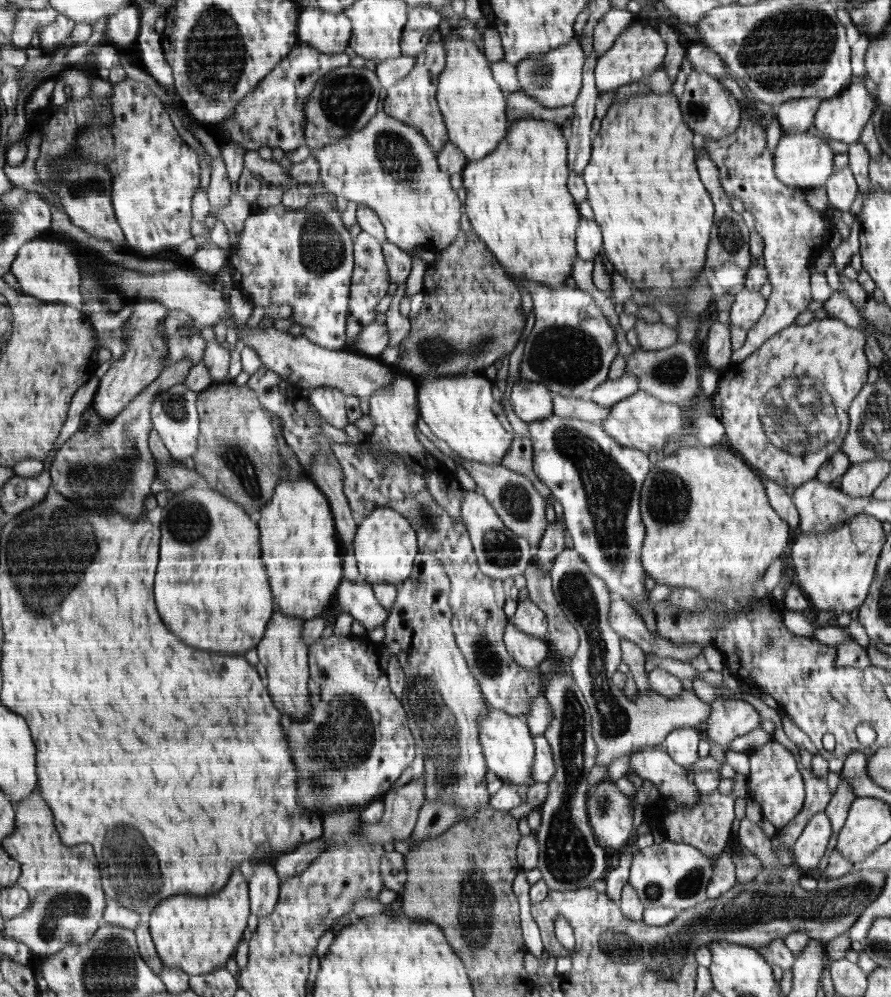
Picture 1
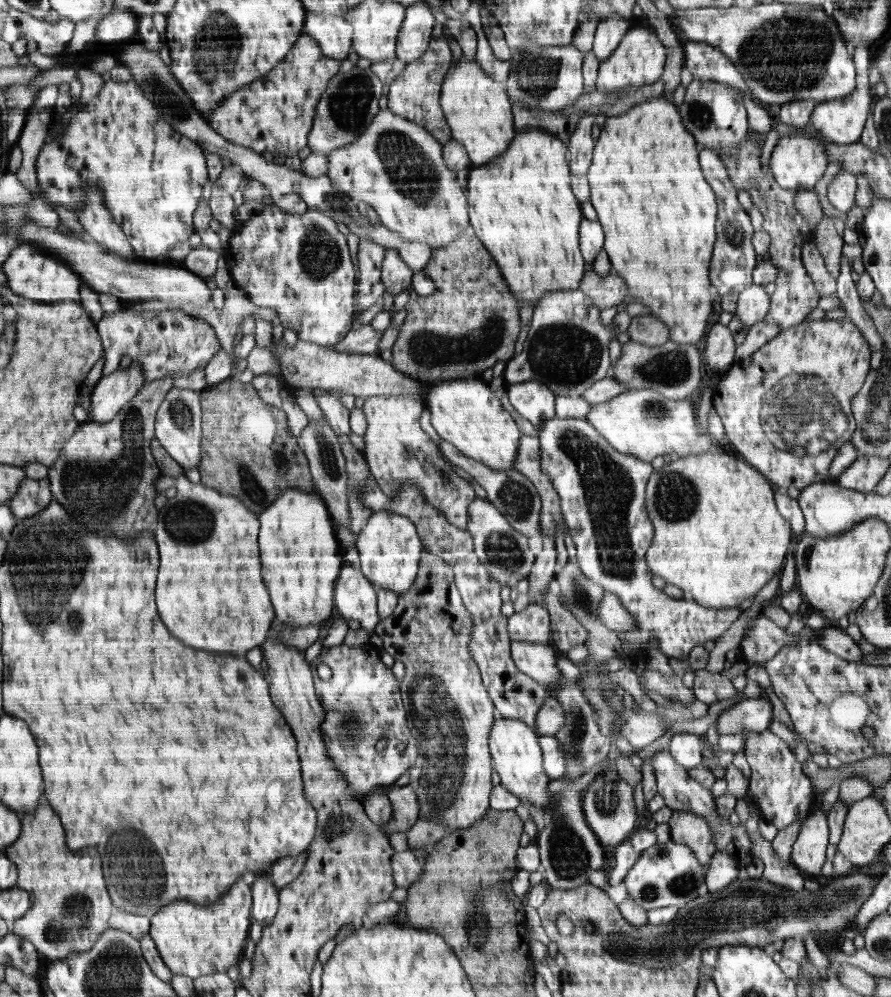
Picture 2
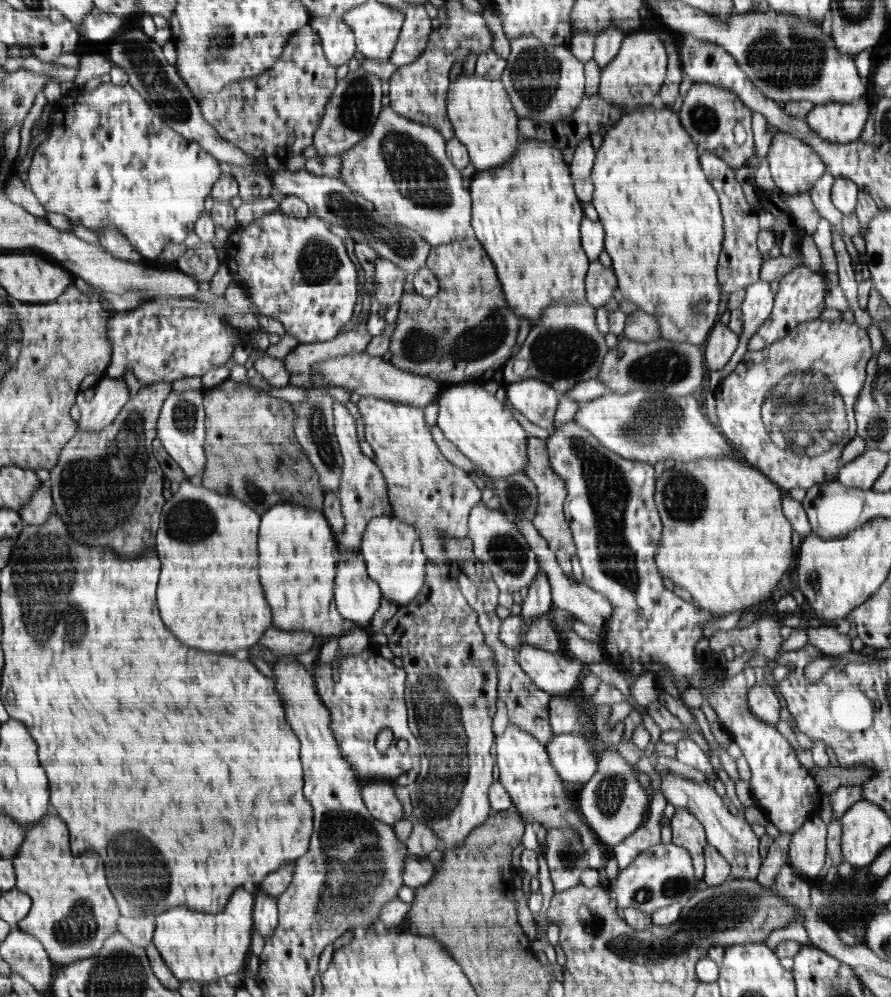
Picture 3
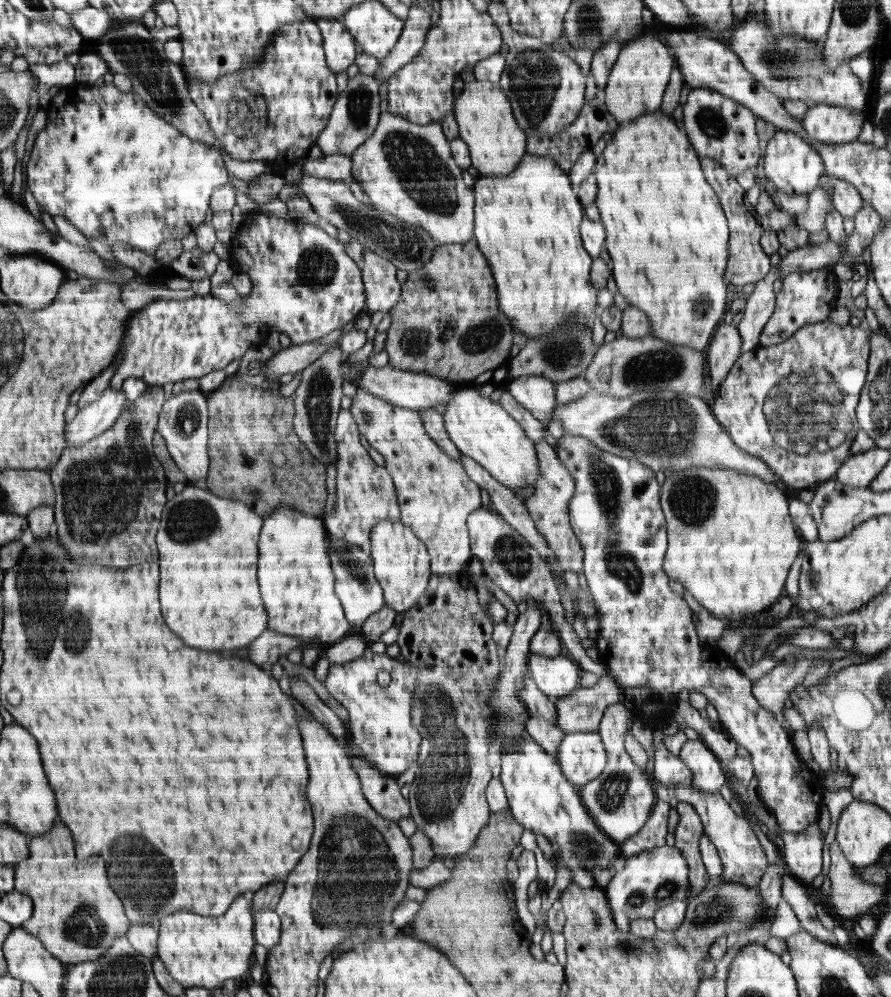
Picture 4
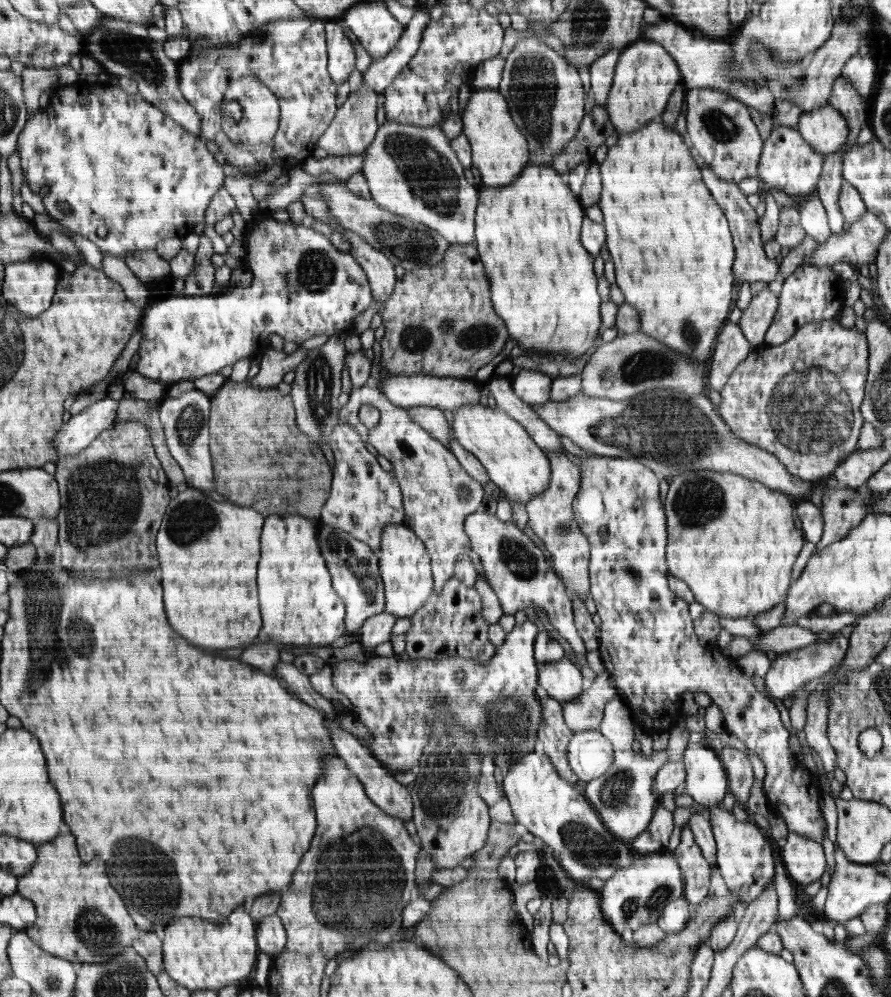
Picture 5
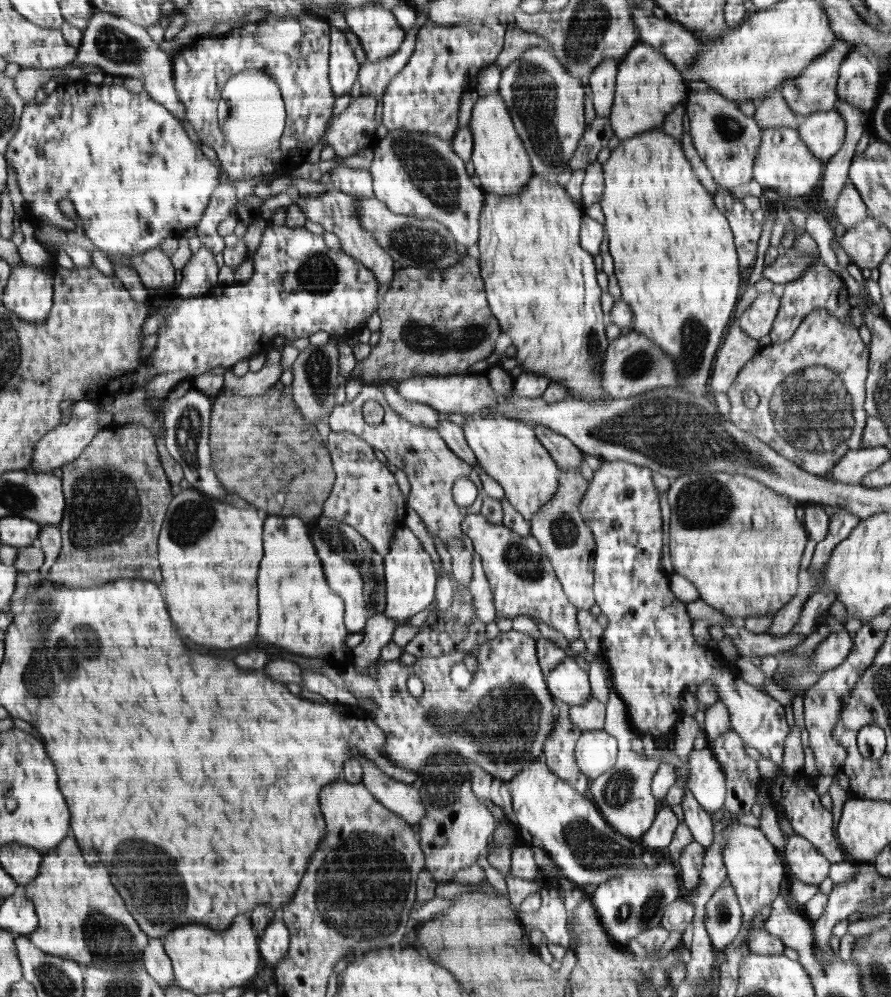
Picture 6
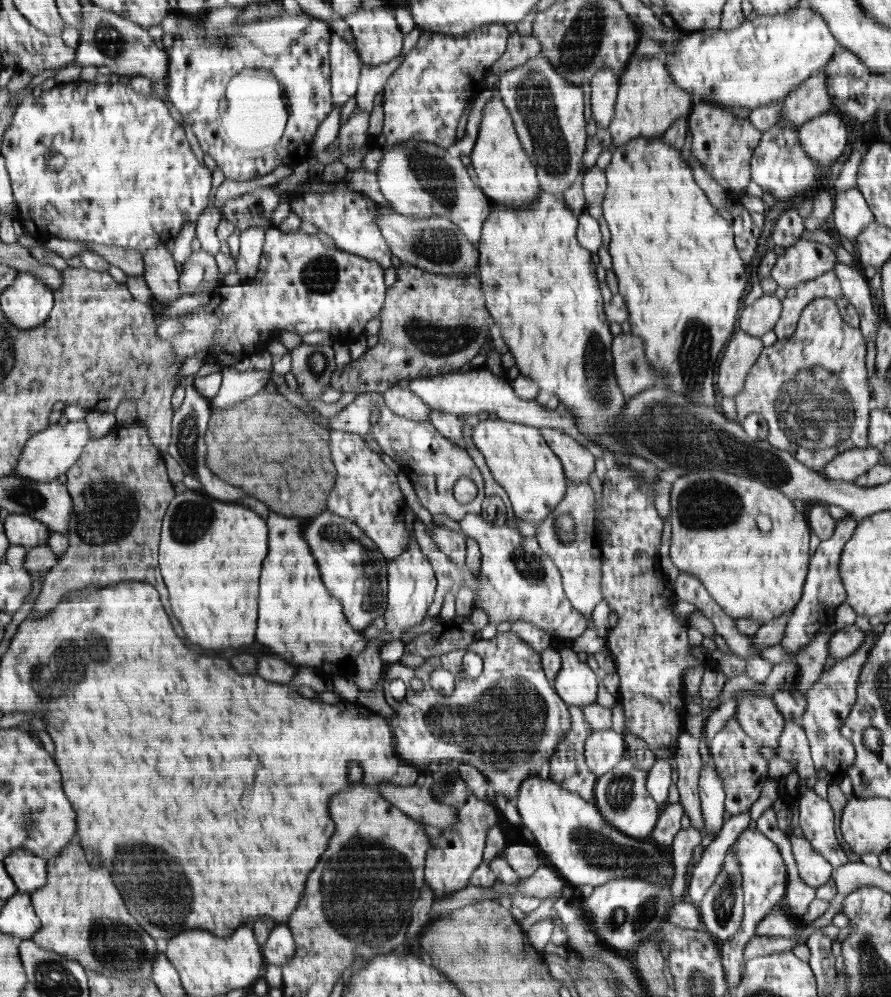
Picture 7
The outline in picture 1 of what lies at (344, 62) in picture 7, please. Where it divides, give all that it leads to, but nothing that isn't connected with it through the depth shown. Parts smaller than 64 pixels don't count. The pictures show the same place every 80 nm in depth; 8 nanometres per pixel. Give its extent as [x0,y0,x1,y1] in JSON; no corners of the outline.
[298,7,352,54]

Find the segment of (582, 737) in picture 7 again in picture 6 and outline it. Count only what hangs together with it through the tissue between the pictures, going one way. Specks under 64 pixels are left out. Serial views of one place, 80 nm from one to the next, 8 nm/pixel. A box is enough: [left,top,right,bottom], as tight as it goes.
[544,700,590,796]

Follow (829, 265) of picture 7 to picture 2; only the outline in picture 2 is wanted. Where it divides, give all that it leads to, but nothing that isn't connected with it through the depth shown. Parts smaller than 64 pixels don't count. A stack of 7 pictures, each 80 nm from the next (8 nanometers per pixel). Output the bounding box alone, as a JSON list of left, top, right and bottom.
[701,148,758,295]

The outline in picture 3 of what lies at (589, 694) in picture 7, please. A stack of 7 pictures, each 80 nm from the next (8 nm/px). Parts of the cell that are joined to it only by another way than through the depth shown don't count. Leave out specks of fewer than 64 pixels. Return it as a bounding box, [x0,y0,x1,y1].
[516,644,587,697]

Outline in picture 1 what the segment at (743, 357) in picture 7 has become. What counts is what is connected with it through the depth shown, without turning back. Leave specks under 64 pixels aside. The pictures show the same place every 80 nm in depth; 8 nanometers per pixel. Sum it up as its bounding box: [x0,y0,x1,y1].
[706,320,732,370]

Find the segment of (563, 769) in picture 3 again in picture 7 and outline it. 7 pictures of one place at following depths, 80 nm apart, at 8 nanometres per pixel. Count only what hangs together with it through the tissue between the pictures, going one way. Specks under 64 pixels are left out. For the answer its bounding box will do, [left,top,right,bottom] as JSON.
[584,729,625,777]

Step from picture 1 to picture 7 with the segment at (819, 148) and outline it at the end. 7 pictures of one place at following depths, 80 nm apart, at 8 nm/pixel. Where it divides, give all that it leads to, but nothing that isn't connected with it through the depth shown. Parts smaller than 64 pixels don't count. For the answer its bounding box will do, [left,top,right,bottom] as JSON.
[751,125,823,200]

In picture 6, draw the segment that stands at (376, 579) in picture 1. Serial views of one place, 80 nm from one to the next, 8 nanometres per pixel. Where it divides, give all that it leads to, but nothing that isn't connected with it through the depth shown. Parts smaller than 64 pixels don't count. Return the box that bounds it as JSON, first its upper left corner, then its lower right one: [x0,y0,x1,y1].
[385,525,437,627]

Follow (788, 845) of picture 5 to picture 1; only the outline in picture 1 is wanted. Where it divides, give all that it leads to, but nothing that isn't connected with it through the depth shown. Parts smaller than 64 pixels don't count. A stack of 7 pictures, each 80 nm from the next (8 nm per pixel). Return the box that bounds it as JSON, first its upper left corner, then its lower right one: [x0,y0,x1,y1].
[792,812,832,870]

